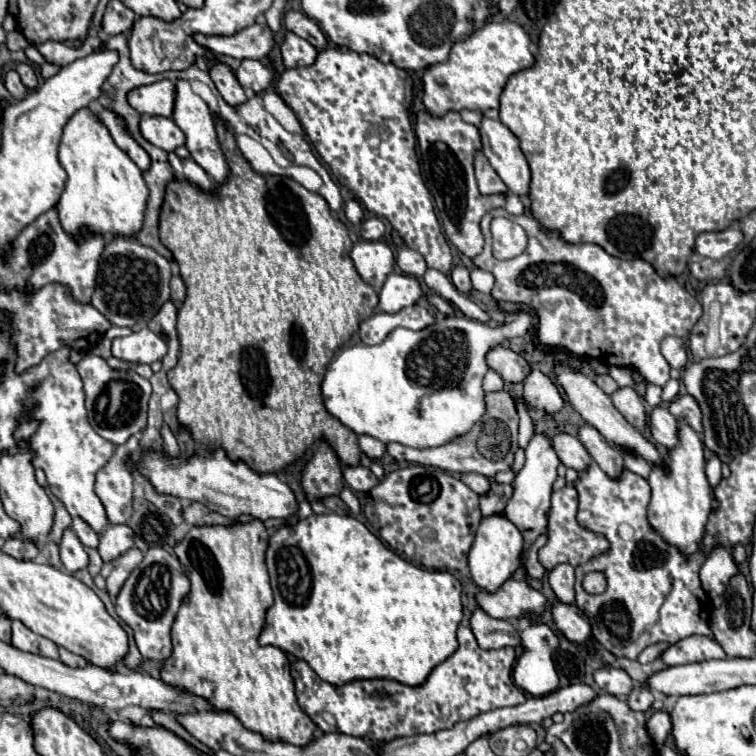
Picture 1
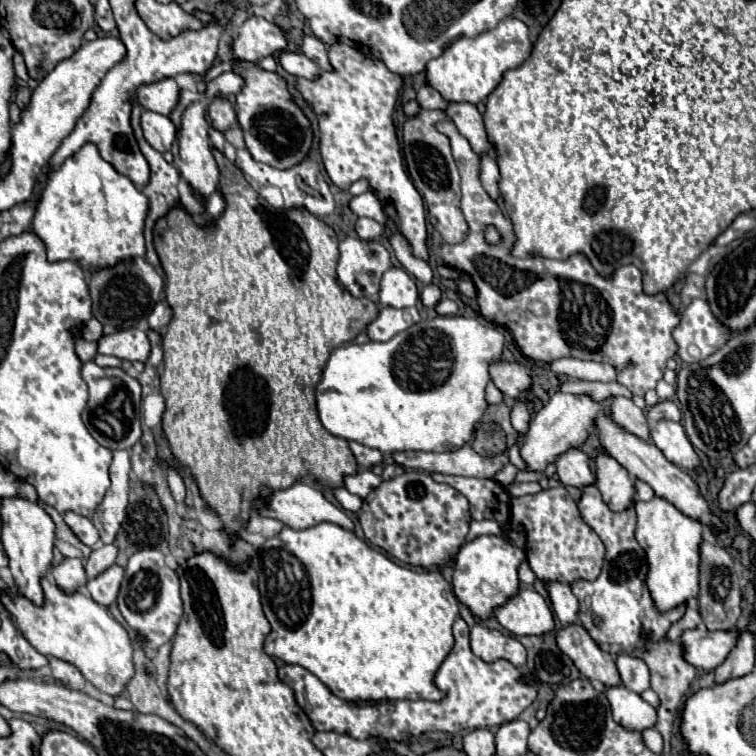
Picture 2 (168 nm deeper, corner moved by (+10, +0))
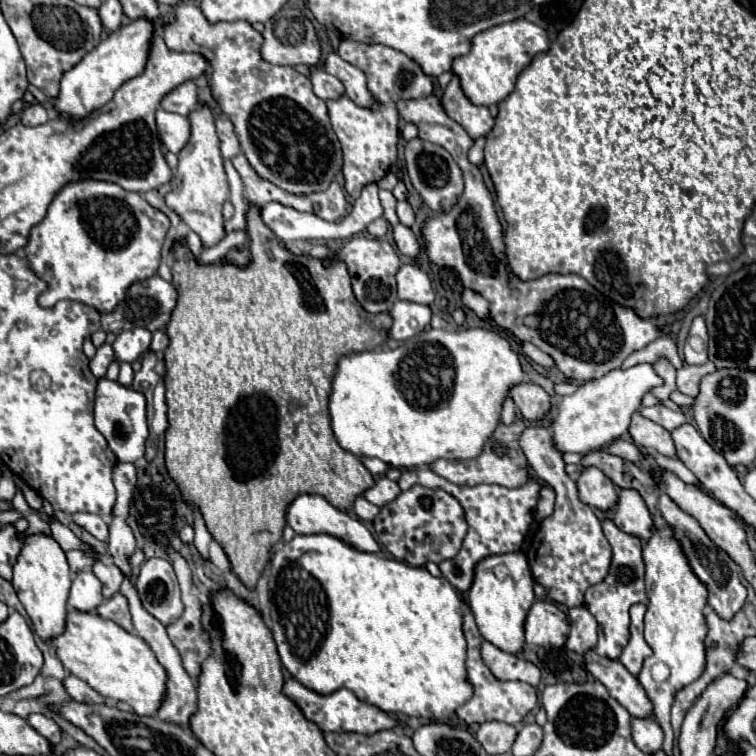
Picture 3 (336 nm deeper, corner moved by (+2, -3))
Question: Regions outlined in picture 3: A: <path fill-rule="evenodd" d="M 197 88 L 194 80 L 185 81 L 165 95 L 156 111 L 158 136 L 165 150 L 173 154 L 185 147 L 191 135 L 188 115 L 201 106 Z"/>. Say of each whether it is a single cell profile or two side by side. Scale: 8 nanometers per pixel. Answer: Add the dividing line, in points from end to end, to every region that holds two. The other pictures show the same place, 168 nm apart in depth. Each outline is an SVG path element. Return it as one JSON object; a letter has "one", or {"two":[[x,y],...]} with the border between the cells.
{"A":{"two":[[160,108],[162,107],[165,110],[187,116]]}}

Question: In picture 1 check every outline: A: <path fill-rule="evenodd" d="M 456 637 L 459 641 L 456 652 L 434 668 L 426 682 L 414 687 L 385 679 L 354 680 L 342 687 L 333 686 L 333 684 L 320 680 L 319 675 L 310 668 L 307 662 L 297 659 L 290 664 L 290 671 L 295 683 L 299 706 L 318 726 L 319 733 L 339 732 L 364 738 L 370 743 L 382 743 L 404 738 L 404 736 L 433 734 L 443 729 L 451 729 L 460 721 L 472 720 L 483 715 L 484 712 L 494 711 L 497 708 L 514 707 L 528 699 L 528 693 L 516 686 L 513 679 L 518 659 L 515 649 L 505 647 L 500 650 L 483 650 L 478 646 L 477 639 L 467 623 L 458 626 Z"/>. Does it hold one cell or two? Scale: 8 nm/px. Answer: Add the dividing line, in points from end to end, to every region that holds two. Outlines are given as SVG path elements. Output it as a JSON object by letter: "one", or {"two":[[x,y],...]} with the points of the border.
{"A":"one"}

